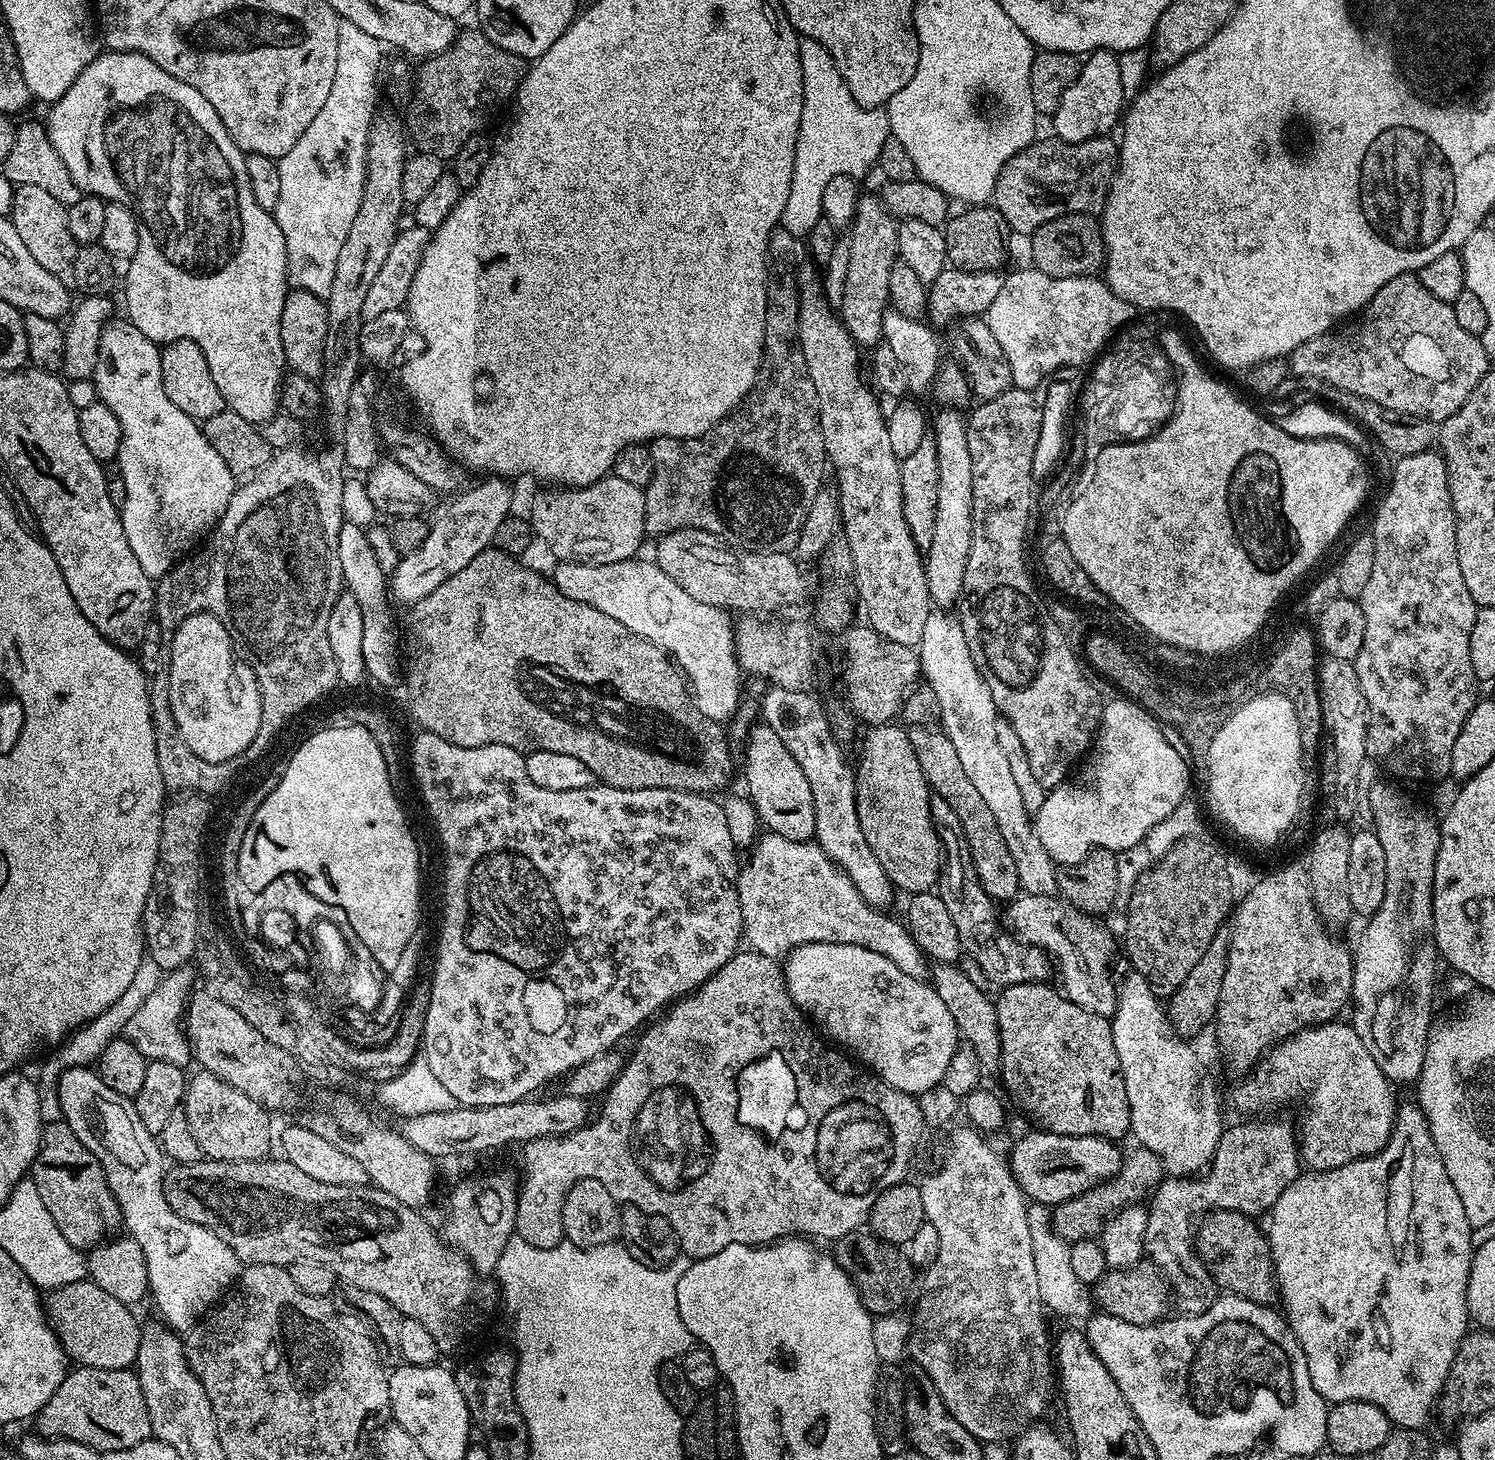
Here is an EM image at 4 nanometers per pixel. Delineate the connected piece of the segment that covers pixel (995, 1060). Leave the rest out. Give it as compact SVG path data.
M933 963L930 968L930 983L938 994L938 998L942 998L946 1010L950 1010L950 1014L954 1017L963 1043L975 1052L981 1069L985 1073L995 1073L1000 1067L1000 1055L1002 1054L1002 1040L998 1034L995 999L987 991L975 987L966 978L966 975L962 974L959 963Z

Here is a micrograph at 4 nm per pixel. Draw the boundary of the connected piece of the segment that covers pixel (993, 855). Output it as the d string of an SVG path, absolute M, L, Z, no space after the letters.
M912 726L908 728L910 746L914 746L914 754L918 754L918 766L922 766L922 774L928 780L928 787L937 796L941 796L958 814L969 842L973 856L973 865L977 877L986 894L995 902L1011 902L1021 891L1018 882L1018 870L1014 866L1014 858L1010 858L1010 850L1006 850L1006 841L998 831L998 822L994 822L994 814L982 802L982 794L974 790L970 778L966 778L966 770L962 770L962 762L958 762L958 753L954 751L954 742L942 730L932 726Z

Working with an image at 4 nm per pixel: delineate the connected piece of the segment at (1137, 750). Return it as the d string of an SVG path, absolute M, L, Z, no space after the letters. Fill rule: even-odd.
M1127 698L1119 699L1112 700L1109 704L1107 701L1103 705L1100 714L1100 726L1094 737L1094 743L1087 753L1086 759L1079 765L1078 771L1075 774L1069 775L1068 779L1062 781L1057 788L1051 789L1045 795L1042 806L1034 814L1034 823L1038 838L1042 842L1042 846L1046 846L1046 854L1050 854L1050 858L1055 860L1057 865L1078 862L1082 858L1086 858L1086 854L1093 852L1095 848L1105 848L1111 852L1119 853L1135 844L1143 844L1146 834L1150 834L1150 830L1154 830L1154 826L1161 824L1170 814L1174 814L1176 807L1189 795L1188 788L1190 788L1190 781L1185 777L1185 761L1176 751L1175 743L1172 747L1168 748L1170 743L1173 742L1172 740L1164 744L1165 729L1159 723L1147 721L1143 713L1139 711L1141 705L1136 703L1135 700Z

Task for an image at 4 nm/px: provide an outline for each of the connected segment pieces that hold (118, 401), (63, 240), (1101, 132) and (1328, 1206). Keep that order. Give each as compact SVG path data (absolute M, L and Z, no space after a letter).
M113 318L104 325L104 332L100 335L98 362L90 377L96 385L98 399L110 406L118 422L122 422L118 473L125 482L126 500L119 508L120 521L126 530L126 542L130 542L130 550L134 550L134 558L138 558L142 570L153 578L165 576L209 535L238 487L236 479L230 474L230 466L226 466L218 450L210 446L201 425L166 398L160 354L161 349L153 340L146 338L142 330L135 328L127 319Z
M19 185L13 194L13 206L10 219L14 230L18 230L26 250L34 257L38 266L46 266L46 270L57 274L64 274L72 267L78 249L74 234L70 234L68 225L68 210L65 204L58 202L42 186Z
M1103 50L1093 52L1081 63L1078 78L1074 78L1066 94L1062 94L1062 102L1058 102L1058 110L1051 117L1050 123L1056 131L1053 132L1055 139L1073 144L1107 136L1115 124L1117 127L1121 123L1125 108L1126 97L1117 53Z
M1401 1103L1397 1107L1396 1125L1392 1127L1388 1145L1377 1156L1346 1162L1346 1166L1338 1166L1329 1172L1301 1171L1300 1176L1294 1178L1294 1182L1290 1182L1286 1190L1282 1190L1282 1198L1278 1198L1272 1208L1270 1219L1272 1225L1267 1225L1266 1235L1272 1251L1272 1265L1276 1271L1278 1300L1279 1303L1284 1303L1283 1315L1302 1346L1302 1354L1306 1354L1306 1366L1310 1366L1310 1380L1314 1382L1314 1390L1318 1390L1318 1394L1322 1394L1329 1405L1351 1400L1370 1402L1386 1413L1396 1428L1423 1429L1424 1423L1432 1416L1432 1408L1434 1412L1437 1407L1440 1393L1444 1391L1444 1383L1460 1344L1470 1331L1466 1286L1470 1278L1474 1245L1473 1228L1466 1218L1462 1198L1458 1198L1458 1190L1454 1190L1454 1182L1450 1182L1450 1174L1446 1174L1442 1154L1438 1154L1438 1146L1434 1146L1428 1120L1422 1114L1419 1104Z

